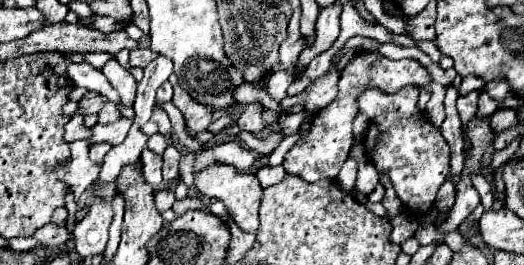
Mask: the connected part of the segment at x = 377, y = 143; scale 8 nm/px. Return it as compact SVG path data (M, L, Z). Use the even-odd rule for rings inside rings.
M370 88L358 96L358 108L368 116L368 130L364 136L364 150L374 168L386 174L412 216L424 216L436 200L436 192L446 180L450 148L440 130L426 120L418 108L420 88L402 88L394 94L386 94L378 88Z

